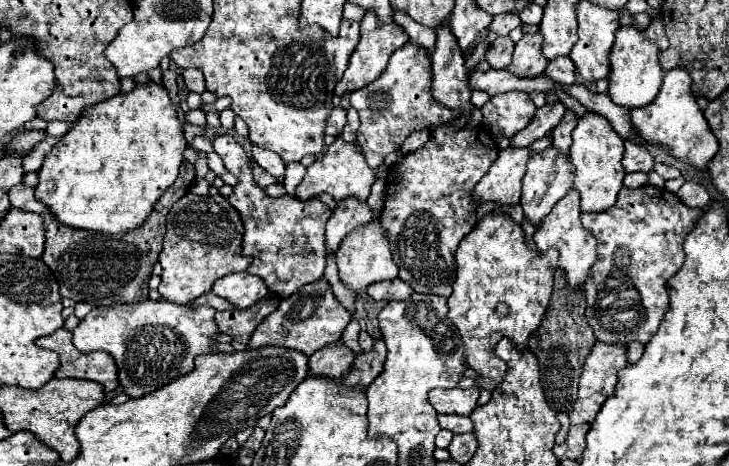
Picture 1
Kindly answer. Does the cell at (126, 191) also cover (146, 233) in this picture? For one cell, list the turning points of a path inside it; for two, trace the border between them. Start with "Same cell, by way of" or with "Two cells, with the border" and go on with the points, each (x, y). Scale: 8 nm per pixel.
Two cells, with the border (102, 232), (108, 235), (127, 233), (142, 225), (152, 212), (156, 201), (164, 194), (168, 187)

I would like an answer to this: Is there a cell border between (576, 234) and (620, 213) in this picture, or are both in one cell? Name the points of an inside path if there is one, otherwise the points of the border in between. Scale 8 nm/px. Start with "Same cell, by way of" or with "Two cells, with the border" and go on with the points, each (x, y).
Two cells, with the border (581, 212), (580, 219), (582, 225), (594, 235), (597, 241), (597, 257), (590, 269), (590, 274), (586, 277), (583, 284)

